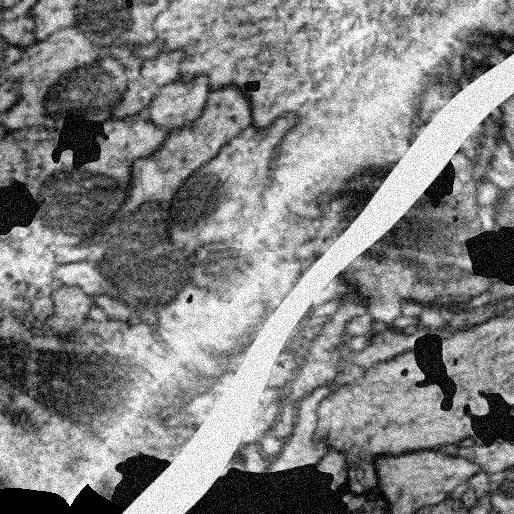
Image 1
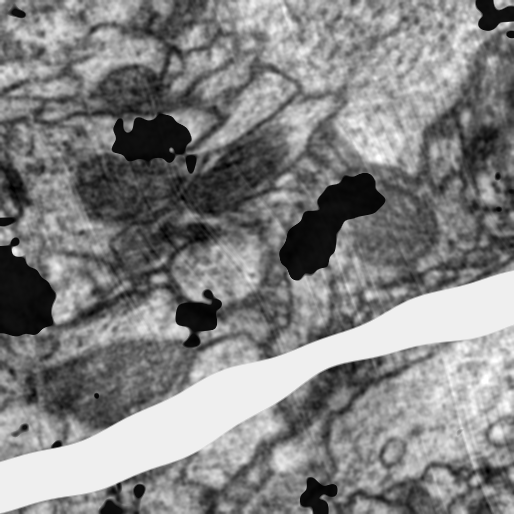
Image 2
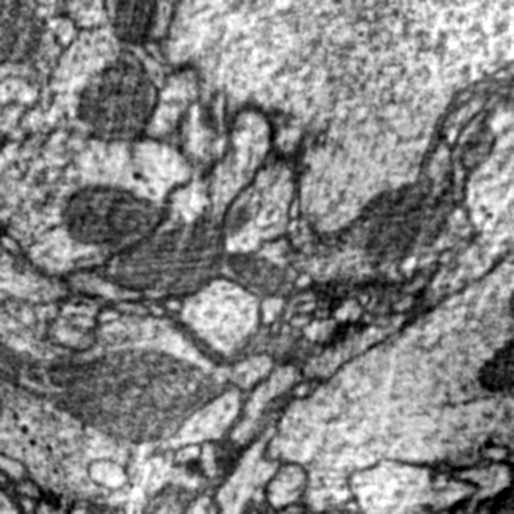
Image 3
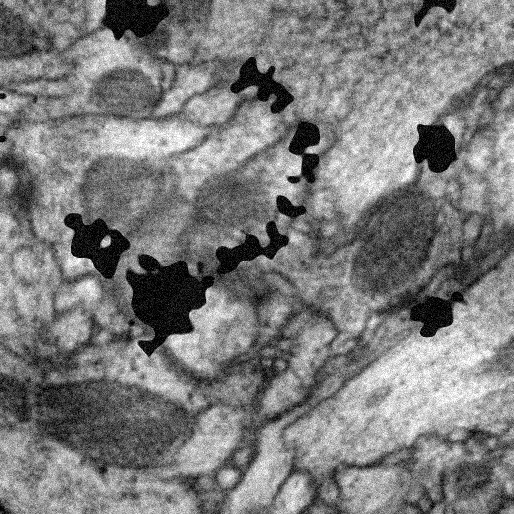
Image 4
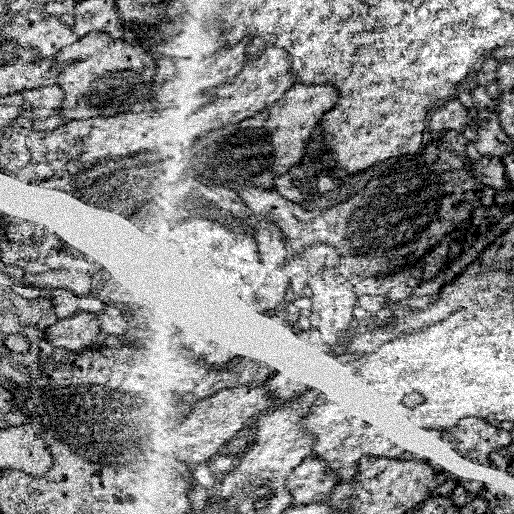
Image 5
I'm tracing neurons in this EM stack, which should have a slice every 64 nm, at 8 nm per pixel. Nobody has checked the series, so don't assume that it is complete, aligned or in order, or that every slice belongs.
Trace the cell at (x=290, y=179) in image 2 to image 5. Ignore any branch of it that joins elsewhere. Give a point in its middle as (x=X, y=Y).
(x=284, y=186)

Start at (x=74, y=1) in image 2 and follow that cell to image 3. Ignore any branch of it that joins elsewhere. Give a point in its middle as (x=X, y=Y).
(x=66, y=30)

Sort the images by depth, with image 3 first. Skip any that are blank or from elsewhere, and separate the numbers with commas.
3, 1, 4, 5, 2

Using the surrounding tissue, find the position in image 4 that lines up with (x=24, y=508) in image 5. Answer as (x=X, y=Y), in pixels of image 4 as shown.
(x=21, y=502)

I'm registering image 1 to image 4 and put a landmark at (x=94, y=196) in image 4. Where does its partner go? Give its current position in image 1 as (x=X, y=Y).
(x=52, y=203)

